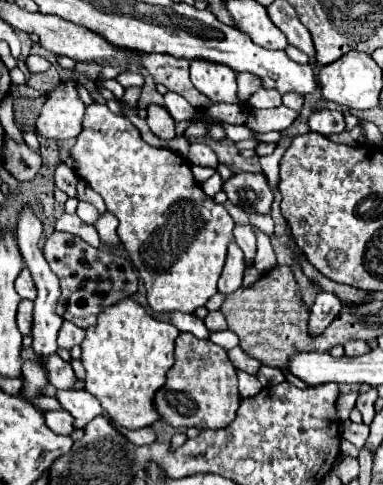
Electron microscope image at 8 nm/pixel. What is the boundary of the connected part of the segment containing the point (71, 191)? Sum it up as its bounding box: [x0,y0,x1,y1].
[55,162,79,198]

